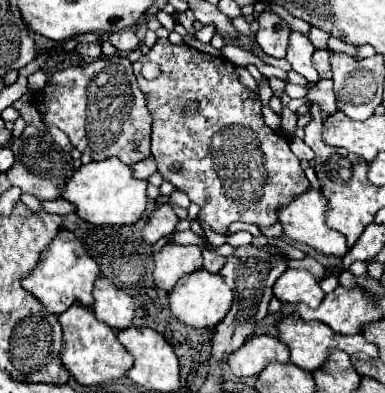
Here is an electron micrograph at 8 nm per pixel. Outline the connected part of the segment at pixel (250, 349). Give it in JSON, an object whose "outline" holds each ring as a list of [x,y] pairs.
{"outline":[[[270,335],[252,337],[248,339],[248,343],[244,343],[244,347],[228,355],[228,365],[232,373],[238,377],[258,375],[270,361],[278,361],[278,363],[290,361],[288,347]]]}

